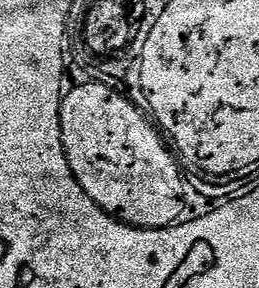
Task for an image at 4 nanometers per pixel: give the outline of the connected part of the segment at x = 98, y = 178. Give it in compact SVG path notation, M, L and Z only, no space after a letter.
M96 82L85 83L89 84L81 84L78 88L71 89L70 92L68 89L61 98L61 133L63 134L63 146L67 154L69 169L75 174L79 186L83 186L83 190L86 194L89 195L104 212L109 213L110 216L117 217L117 219L122 220L124 224L131 224L135 228L169 228L172 224L178 223L187 208L187 184L183 179L183 173L178 161L175 159L172 151L166 148L165 141L159 135L158 129L154 127L146 117L142 116L140 110L129 101L128 96L116 92L113 88L107 87L106 84L98 84Z

